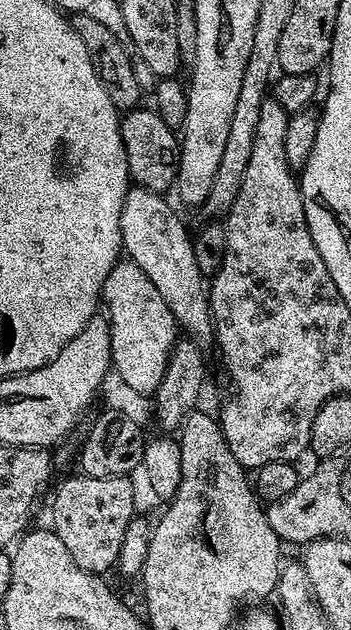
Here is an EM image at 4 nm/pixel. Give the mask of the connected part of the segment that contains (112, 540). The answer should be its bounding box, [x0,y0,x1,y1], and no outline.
[51,473,136,576]

